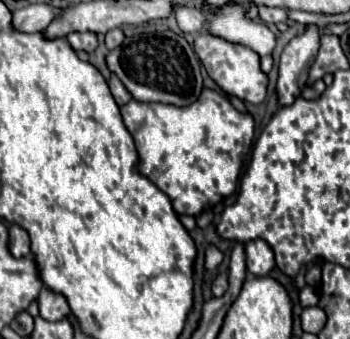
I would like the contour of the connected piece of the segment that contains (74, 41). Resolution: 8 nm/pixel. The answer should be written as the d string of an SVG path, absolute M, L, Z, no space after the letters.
M71 31L67 35L67 41L69 45L75 49L75 51L95 51L97 49L97 35L95 33L79 33L79 31Z

